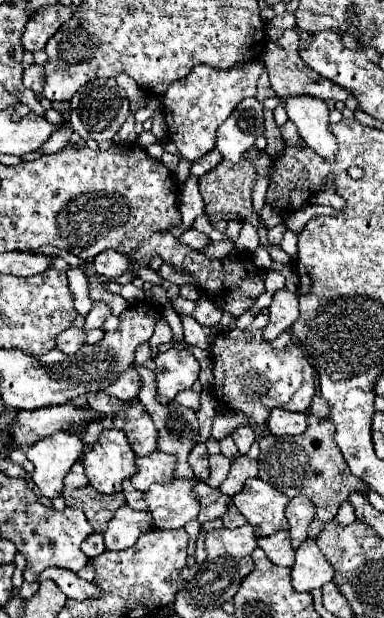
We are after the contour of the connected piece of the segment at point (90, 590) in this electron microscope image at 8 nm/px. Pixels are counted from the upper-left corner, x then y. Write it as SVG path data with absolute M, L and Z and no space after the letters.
M50 567L48 571L44 571L44 575L40 575L38 581L42 579L52 579L60 589L62 593L68 597L68 599L76 599L76 601L86 601L86 599L96 599L100 595L104 595L102 587L100 585L94 585L90 581L84 581L80 579L74 571L64 571L60 567Z

